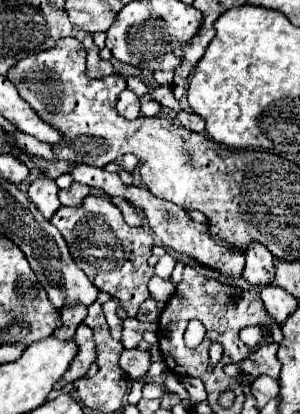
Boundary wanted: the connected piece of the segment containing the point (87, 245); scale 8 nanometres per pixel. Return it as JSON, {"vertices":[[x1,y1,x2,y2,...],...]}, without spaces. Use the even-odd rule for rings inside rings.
{"vertices":[[92,194,88,200,92,208,86,208,86,204,74,208,62,206,56,210,56,216,50,218,50,224,60,230,70,246,70,252,74,254,72,258,76,258,76,264,84,270,92,284,98,290,118,298,124,304,128,316,136,316,138,306,150,298,148,280,154,272,148,268,148,258,150,248,154,246,154,238,144,226,128,226,122,218,120,208,114,206,106,196],[86,210,92,210,92,218,86,218]]}

